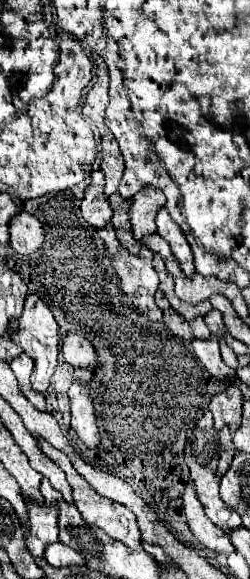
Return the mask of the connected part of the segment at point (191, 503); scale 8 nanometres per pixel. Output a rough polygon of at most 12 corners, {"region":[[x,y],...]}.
{"region":[[188,482],[182,494],[184,514],[194,536],[216,554],[234,546],[206,514]]}

